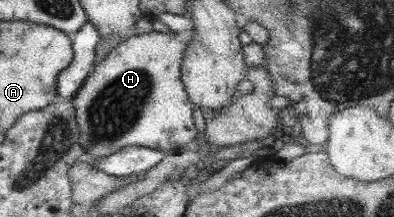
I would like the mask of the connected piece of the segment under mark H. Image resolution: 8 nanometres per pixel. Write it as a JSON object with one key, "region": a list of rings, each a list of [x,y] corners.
{"region":[[[151,31],[148,33],[131,35],[119,42],[119,44],[115,45],[115,47],[107,53],[107,56],[105,56],[100,63],[97,63],[97,65],[92,67],[90,76],[85,77],[81,88],[72,98],[74,119],[80,133],[80,138],[77,140],[77,143],[80,145],[83,153],[89,154],[89,156],[93,159],[99,159],[105,156],[113,155],[116,151],[121,151],[121,148],[124,147],[144,147],[167,154],[168,152],[180,151],[180,148],[194,140],[194,137],[197,134],[197,130],[193,125],[193,114],[191,114],[194,104],[189,101],[187,93],[185,93],[185,89],[183,88],[183,83],[180,79],[182,56],[185,54],[186,46],[187,40],[177,38],[177,34],[171,32],[161,33],[158,31]]]}

